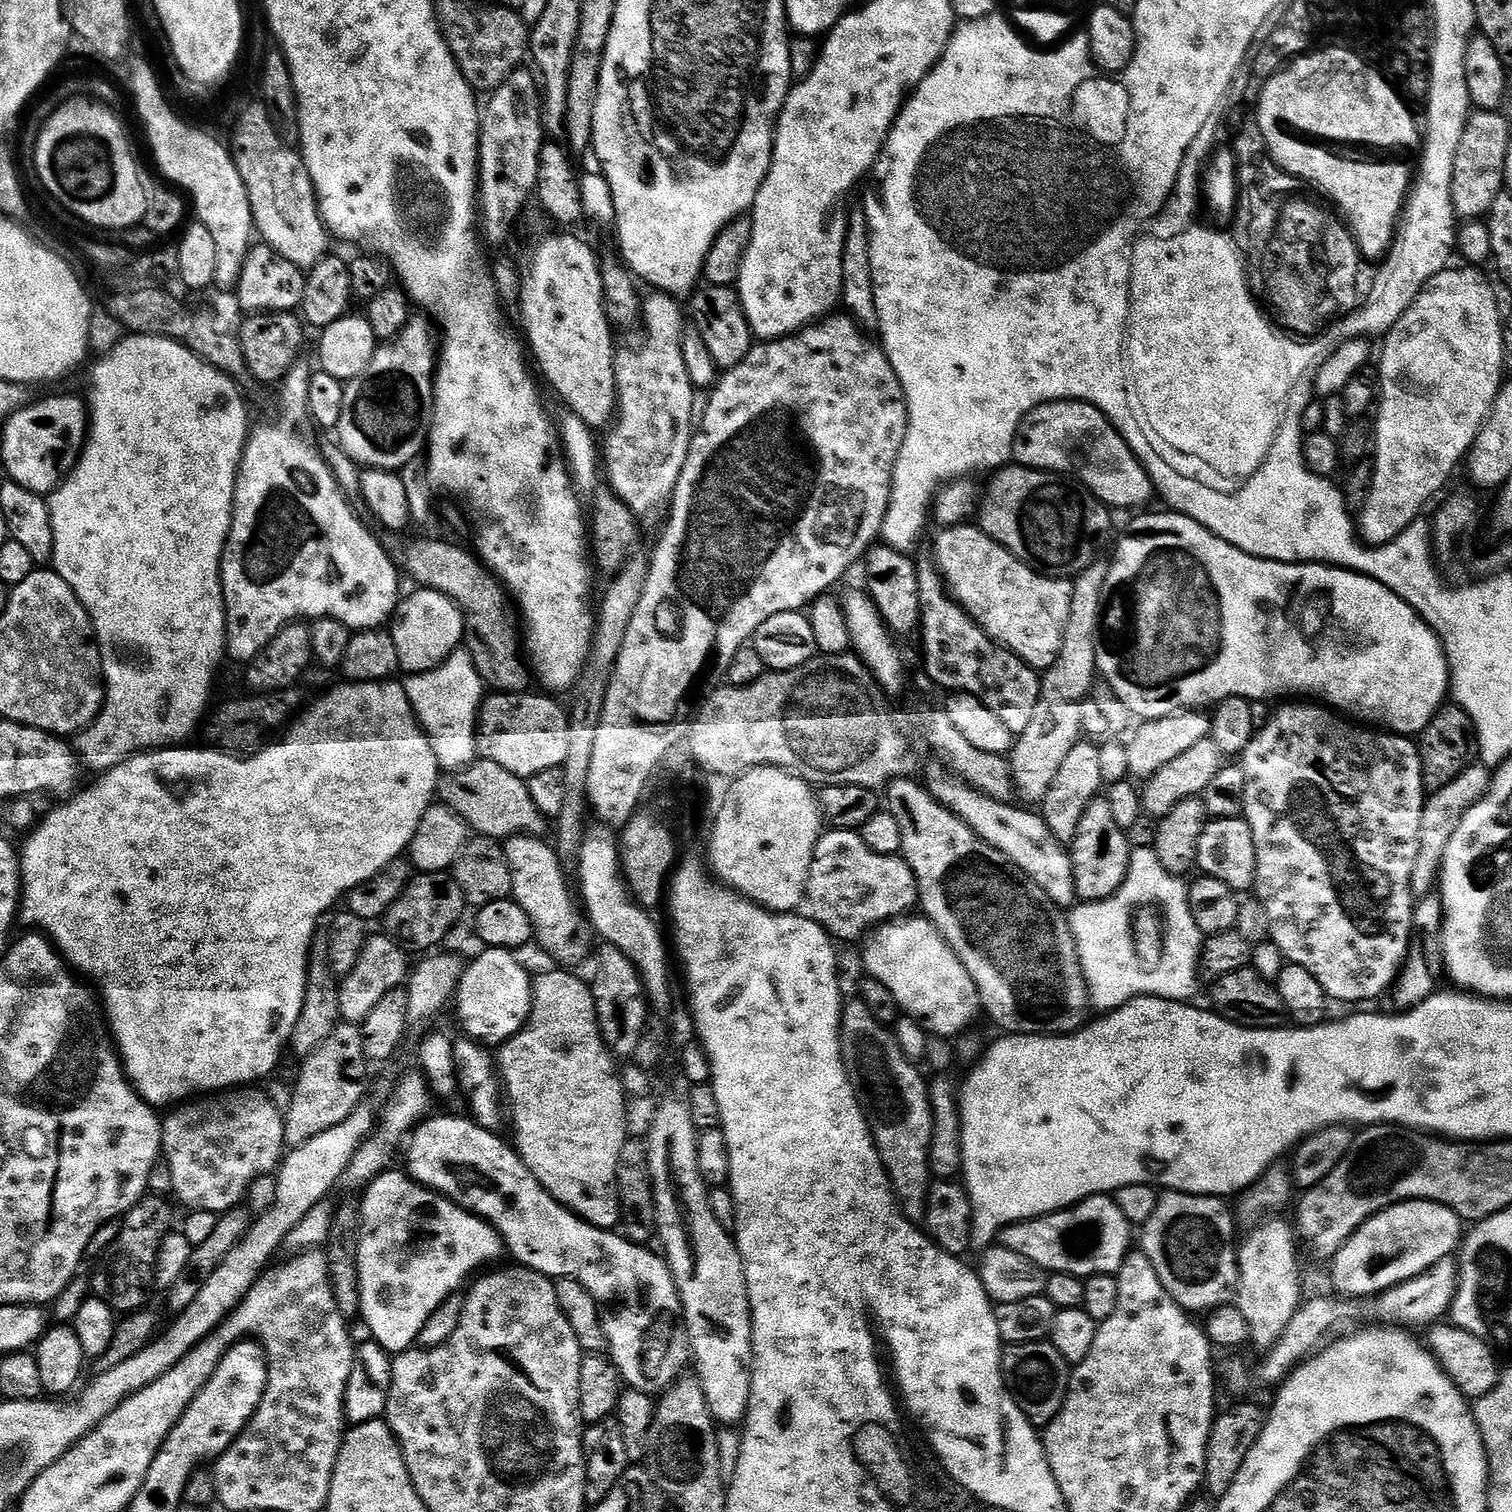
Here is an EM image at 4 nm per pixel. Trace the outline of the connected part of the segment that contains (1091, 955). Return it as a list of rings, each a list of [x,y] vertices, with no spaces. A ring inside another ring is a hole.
[[[1164,878],[1168,880],[1124,880],[1122,886],[1113,896],[1104,900],[1087,901],[1084,908],[1094,923],[1084,924],[1078,928],[1077,948],[1079,950],[1080,965],[1086,978],[1089,1001],[1091,1005],[1107,1014],[1128,1003],[1136,996],[1160,996],[1164,999],[1182,1002],[1190,997],[1197,984],[1200,984],[1199,964],[1203,949],[1204,935],[1198,930],[1194,922],[1192,907],[1189,904],[1189,885],[1182,878]],[[1147,904],[1156,904],[1162,912],[1162,932],[1160,934],[1160,954],[1142,958],[1134,940],[1132,922],[1136,908],[1144,908]]]

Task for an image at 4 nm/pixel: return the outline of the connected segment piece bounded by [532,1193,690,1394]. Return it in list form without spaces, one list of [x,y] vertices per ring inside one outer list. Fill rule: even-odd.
[[[550,1193],[540,1200],[540,1204],[544,1204],[548,1220],[536,1220],[536,1216],[532,1216],[532,1224],[540,1224],[540,1228],[532,1228],[532,1268],[556,1278],[577,1280],[600,1307],[600,1324],[604,1328],[606,1348],[612,1363],[620,1371],[621,1381],[629,1389],[647,1394],[663,1393],[677,1379],[682,1370],[680,1368],[690,1362],[690,1341],[682,1323],[684,1306],[667,1259],[660,1254],[655,1256],[651,1247],[635,1244],[619,1231],[596,1228]]]

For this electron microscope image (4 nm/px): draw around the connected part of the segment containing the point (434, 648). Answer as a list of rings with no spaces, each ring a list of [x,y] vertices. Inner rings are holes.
[[[423,586],[417,589],[401,599],[396,612],[398,624],[391,631],[394,646],[400,650],[400,669],[407,675],[429,672],[439,667],[459,649],[457,646],[464,636],[464,626],[466,627],[465,613],[444,593]]]

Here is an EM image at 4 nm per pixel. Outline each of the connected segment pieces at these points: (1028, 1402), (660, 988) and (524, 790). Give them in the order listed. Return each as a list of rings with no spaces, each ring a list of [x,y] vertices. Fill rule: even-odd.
[[[1051,1342],[1010,1344],[1003,1349],[1004,1382],[1033,1425],[1047,1426],[1062,1410],[1068,1397],[1070,1366]]]
[[[596,824],[595,827],[592,829],[592,827],[585,833],[585,838],[583,842],[583,848],[580,851],[580,862],[577,869],[577,877],[580,876],[580,890],[584,894],[584,902],[582,900],[582,908],[583,911],[586,913],[586,920],[587,923],[590,925],[591,931],[595,933],[597,937],[600,936],[602,939],[605,940],[605,945],[611,946],[615,951],[621,952],[622,955],[624,955],[627,960],[632,963],[632,965],[635,966],[635,968],[638,970],[638,974],[640,975],[640,980],[644,983],[644,995],[648,998],[648,1003],[650,1005],[651,1011],[653,1013],[656,1012],[668,1012],[671,1013],[673,1011],[672,1008],[672,968],[670,965],[668,965],[668,952],[670,956],[670,948],[668,945],[668,948],[666,945],[664,945],[664,936],[662,933],[660,933],[660,928],[658,925],[655,924],[654,921],[651,920],[650,917],[647,916],[646,913],[643,912],[642,909],[639,908],[638,905],[635,904],[633,893],[629,892],[628,885],[625,881],[625,877],[623,875],[623,869],[621,865],[621,847],[619,845],[619,837],[617,836],[617,833],[610,828],[607,825],[603,824]]]
[[[477,759],[467,768],[445,775],[438,796],[443,807],[457,812],[477,837],[504,842],[511,836],[543,833],[546,817],[534,804],[527,783],[489,760]]]

